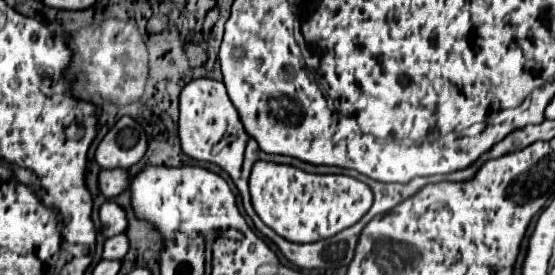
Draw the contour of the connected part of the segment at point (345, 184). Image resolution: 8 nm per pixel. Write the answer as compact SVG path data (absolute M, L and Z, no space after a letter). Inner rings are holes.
M256 162L250 176L250 194L252 206L264 224L274 228L280 236L288 240L324 240L328 238L328 228L336 228L336 234L356 224L372 206L374 194L368 184L340 174L306 174L294 166L274 164L274 162Z

